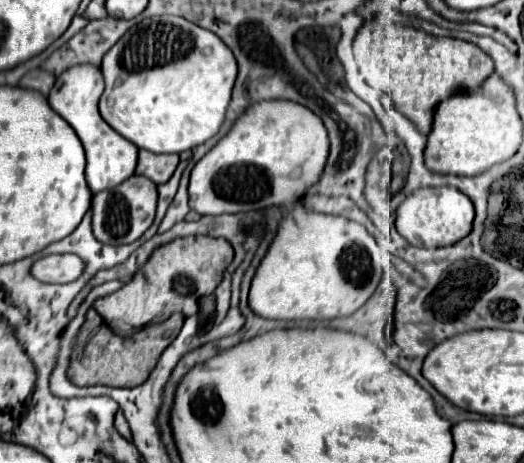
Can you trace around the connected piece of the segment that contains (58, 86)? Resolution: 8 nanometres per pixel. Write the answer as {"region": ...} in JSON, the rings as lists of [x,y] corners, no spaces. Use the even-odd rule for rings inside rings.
{"region":[[[81,64],[81,66],[73,66],[73,70],[65,70],[65,74],[59,74],[55,80],[55,86],[51,88],[47,96],[51,108],[71,124],[71,128],[77,132],[79,140],[83,142],[85,156],[87,156],[85,178],[87,178],[91,192],[115,188],[125,178],[133,176],[135,166],[137,166],[137,152],[139,152],[131,142],[125,142],[121,134],[113,134],[113,130],[105,126],[105,120],[101,118],[97,110],[97,102],[101,94],[103,94],[101,68]]]}

